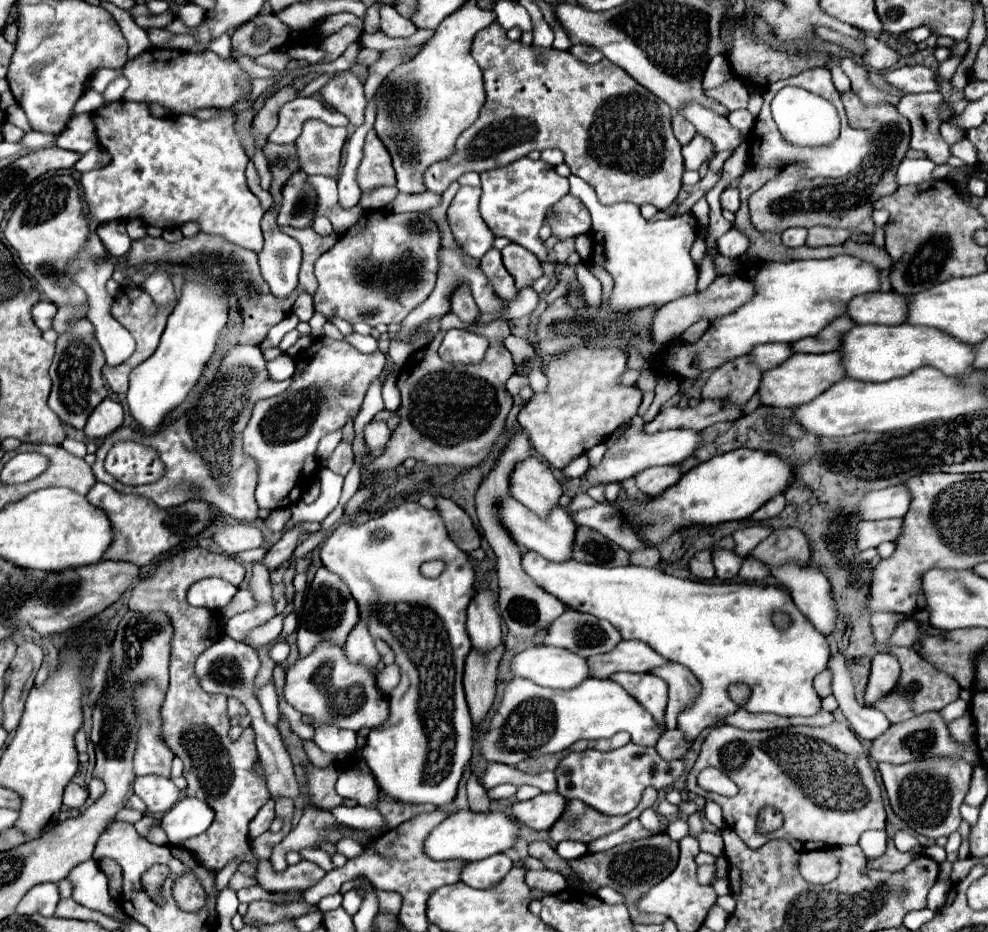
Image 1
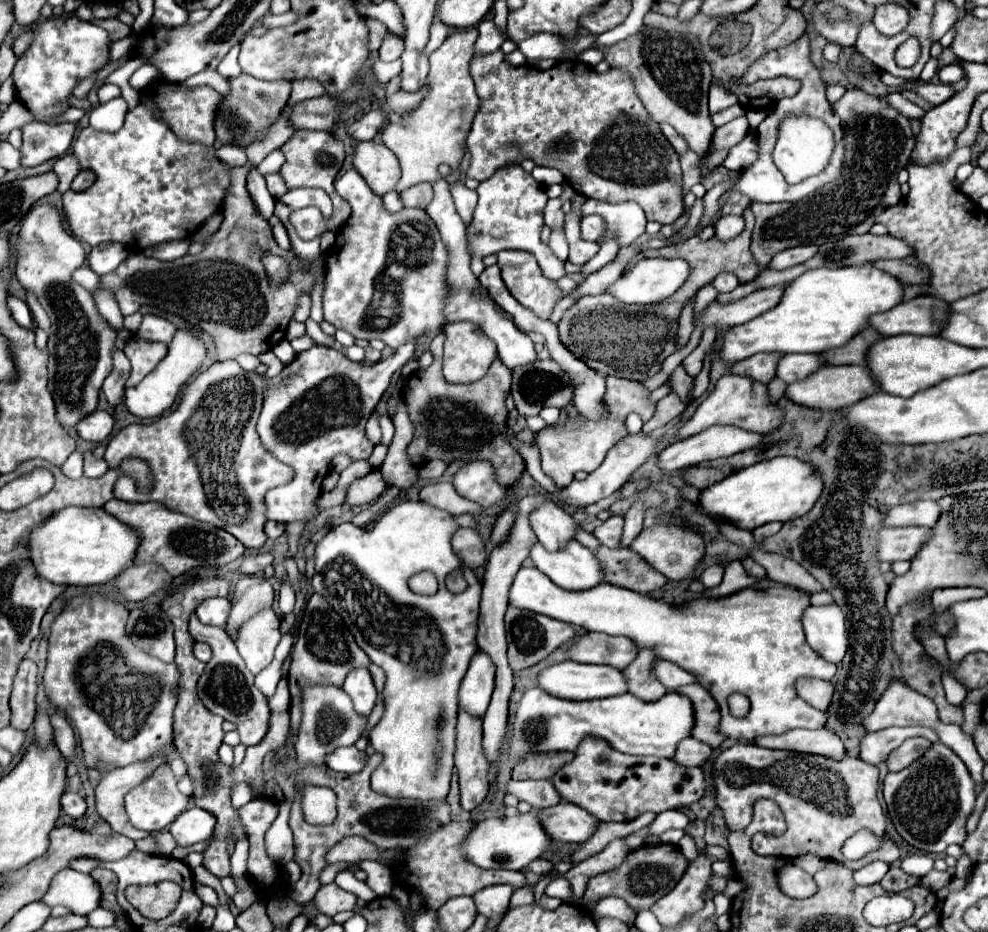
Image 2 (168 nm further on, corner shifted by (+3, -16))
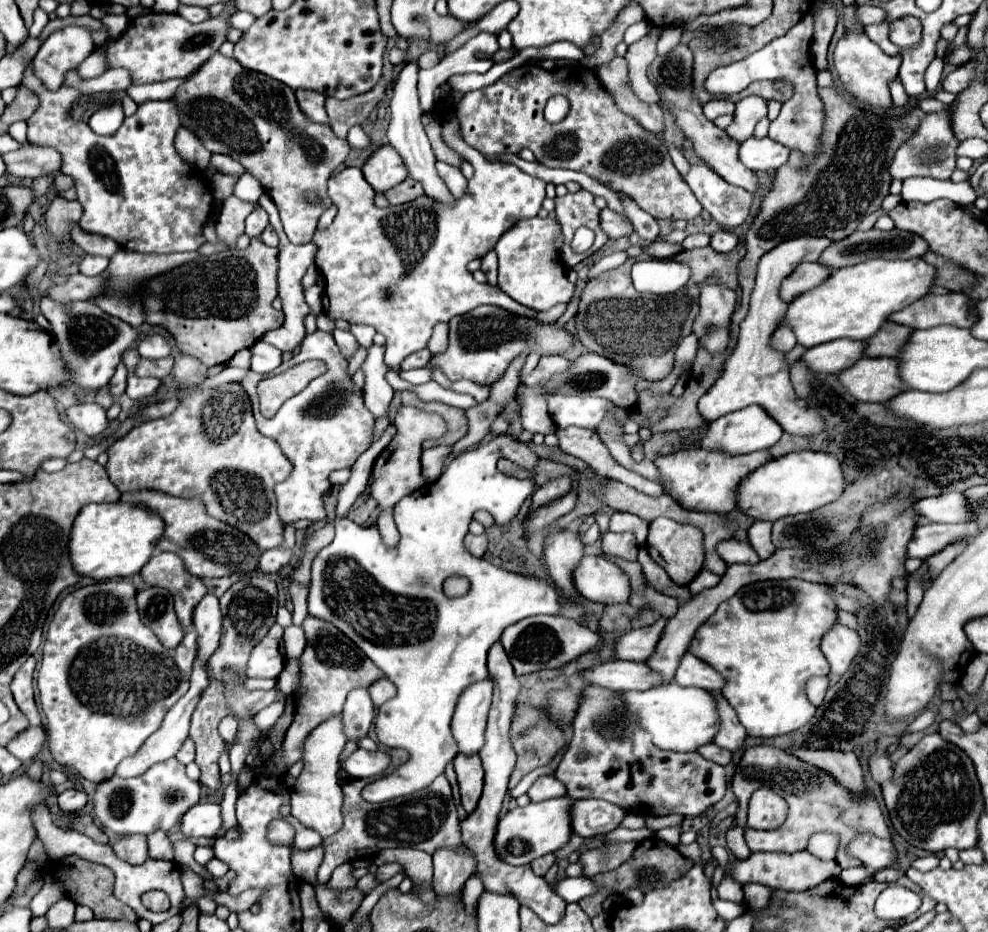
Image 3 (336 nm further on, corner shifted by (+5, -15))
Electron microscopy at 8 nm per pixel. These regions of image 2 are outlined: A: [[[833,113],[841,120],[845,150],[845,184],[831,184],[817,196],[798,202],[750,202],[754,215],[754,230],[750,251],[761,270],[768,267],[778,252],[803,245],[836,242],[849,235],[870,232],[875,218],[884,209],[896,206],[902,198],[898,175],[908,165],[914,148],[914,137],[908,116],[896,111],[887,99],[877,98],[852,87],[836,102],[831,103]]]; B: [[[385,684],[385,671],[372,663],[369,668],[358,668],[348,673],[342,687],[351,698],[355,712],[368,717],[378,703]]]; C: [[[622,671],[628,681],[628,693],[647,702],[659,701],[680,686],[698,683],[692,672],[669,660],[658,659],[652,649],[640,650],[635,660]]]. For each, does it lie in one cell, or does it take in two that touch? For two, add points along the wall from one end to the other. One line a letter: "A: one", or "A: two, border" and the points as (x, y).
A: one
B: two, border (368, 668), (374, 688), (379, 695)
C: two, border (658, 660), (651, 666), (651, 672), (668, 691)

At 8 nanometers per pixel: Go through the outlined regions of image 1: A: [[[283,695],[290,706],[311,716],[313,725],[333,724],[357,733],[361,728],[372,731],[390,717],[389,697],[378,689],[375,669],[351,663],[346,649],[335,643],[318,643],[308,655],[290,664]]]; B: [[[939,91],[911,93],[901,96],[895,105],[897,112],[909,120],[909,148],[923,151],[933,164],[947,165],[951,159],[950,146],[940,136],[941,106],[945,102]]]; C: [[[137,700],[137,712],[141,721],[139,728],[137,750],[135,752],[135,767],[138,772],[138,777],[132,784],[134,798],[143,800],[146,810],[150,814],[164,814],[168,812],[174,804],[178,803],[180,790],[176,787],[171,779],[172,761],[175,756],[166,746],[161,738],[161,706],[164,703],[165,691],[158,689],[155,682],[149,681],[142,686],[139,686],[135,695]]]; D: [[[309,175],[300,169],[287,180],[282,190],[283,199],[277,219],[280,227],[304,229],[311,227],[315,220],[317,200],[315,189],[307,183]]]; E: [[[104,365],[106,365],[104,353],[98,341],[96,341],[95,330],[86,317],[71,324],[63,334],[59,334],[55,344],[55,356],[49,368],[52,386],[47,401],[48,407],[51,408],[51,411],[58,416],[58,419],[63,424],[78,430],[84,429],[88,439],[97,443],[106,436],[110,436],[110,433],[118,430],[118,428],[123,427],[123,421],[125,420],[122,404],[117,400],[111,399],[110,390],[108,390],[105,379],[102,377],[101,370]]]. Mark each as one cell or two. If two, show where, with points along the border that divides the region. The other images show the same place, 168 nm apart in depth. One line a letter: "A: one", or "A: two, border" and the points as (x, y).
A: one
B: one
C: two, border (138, 776), (155, 774), (170, 778)
D: one
E: two, border (109, 396), (89, 414), (83, 426), (84, 428)

